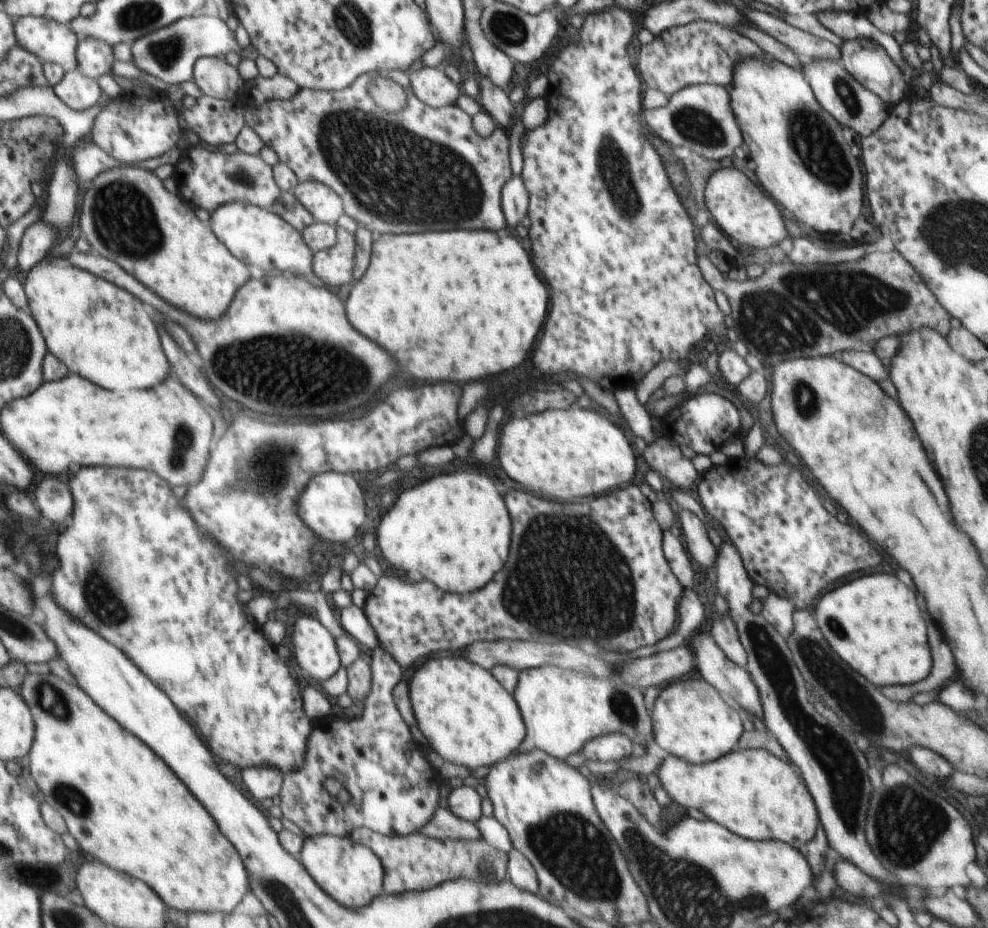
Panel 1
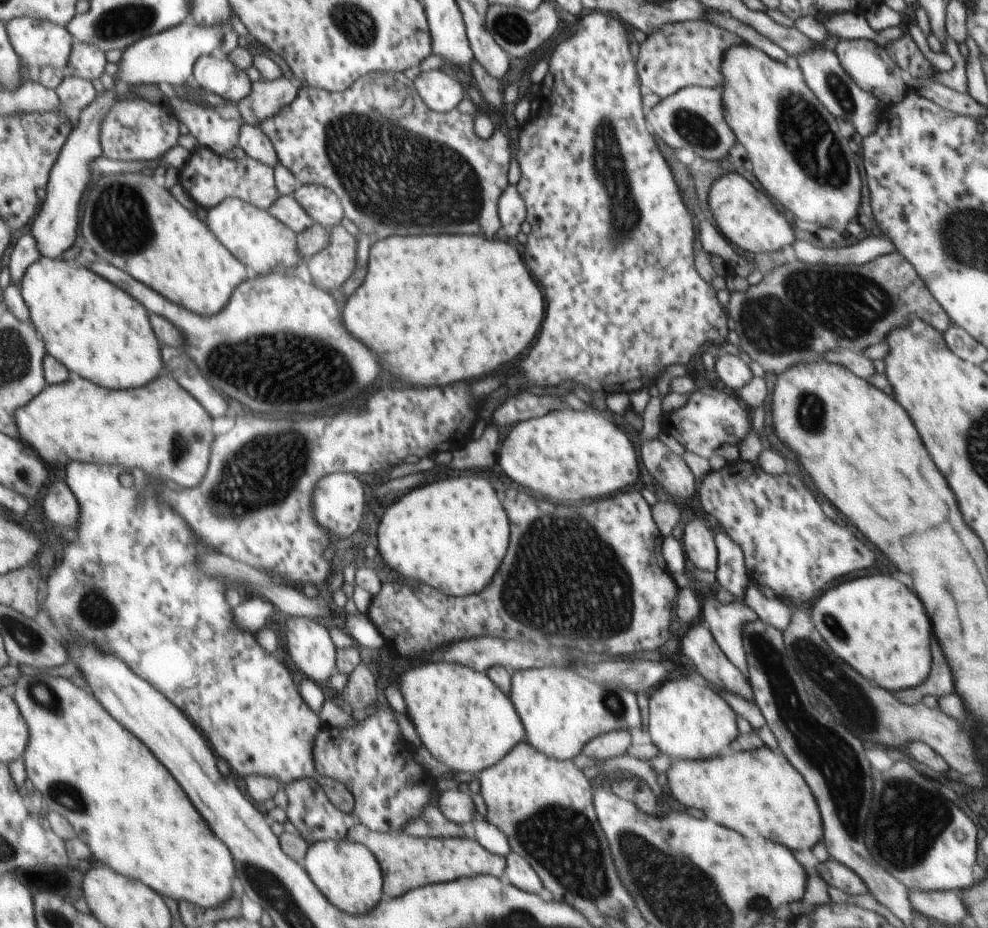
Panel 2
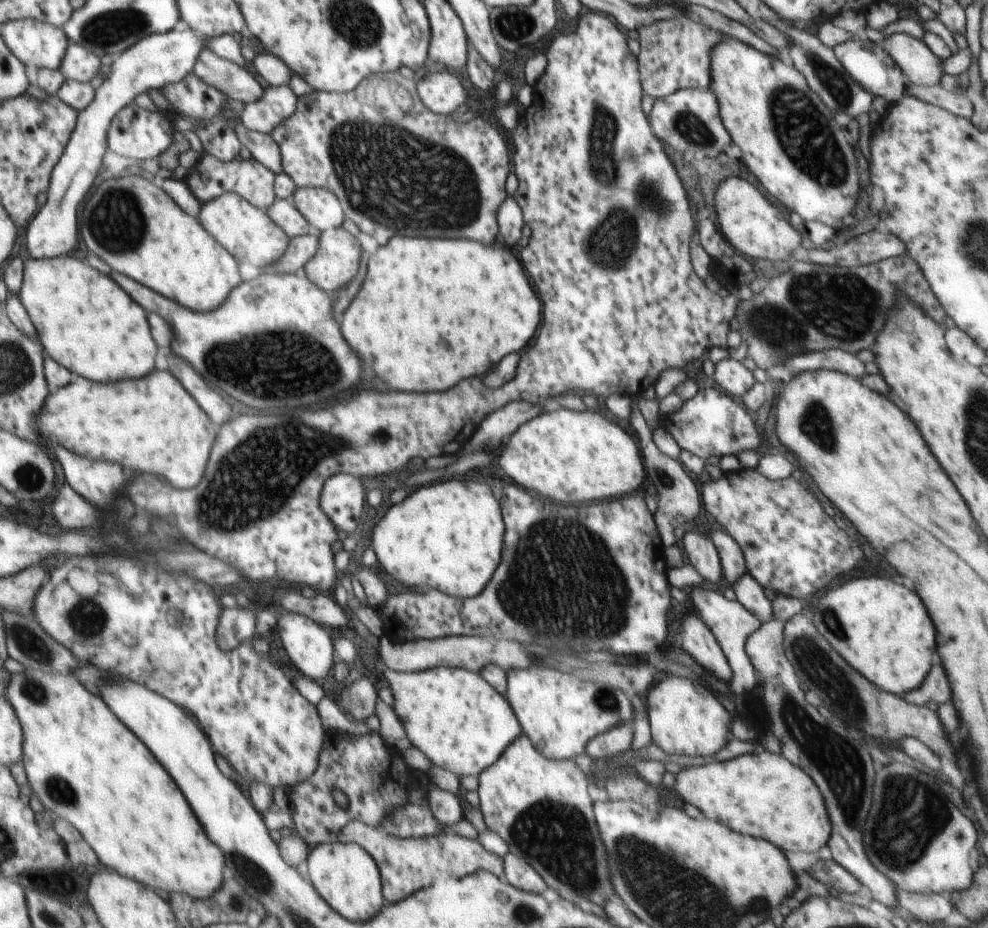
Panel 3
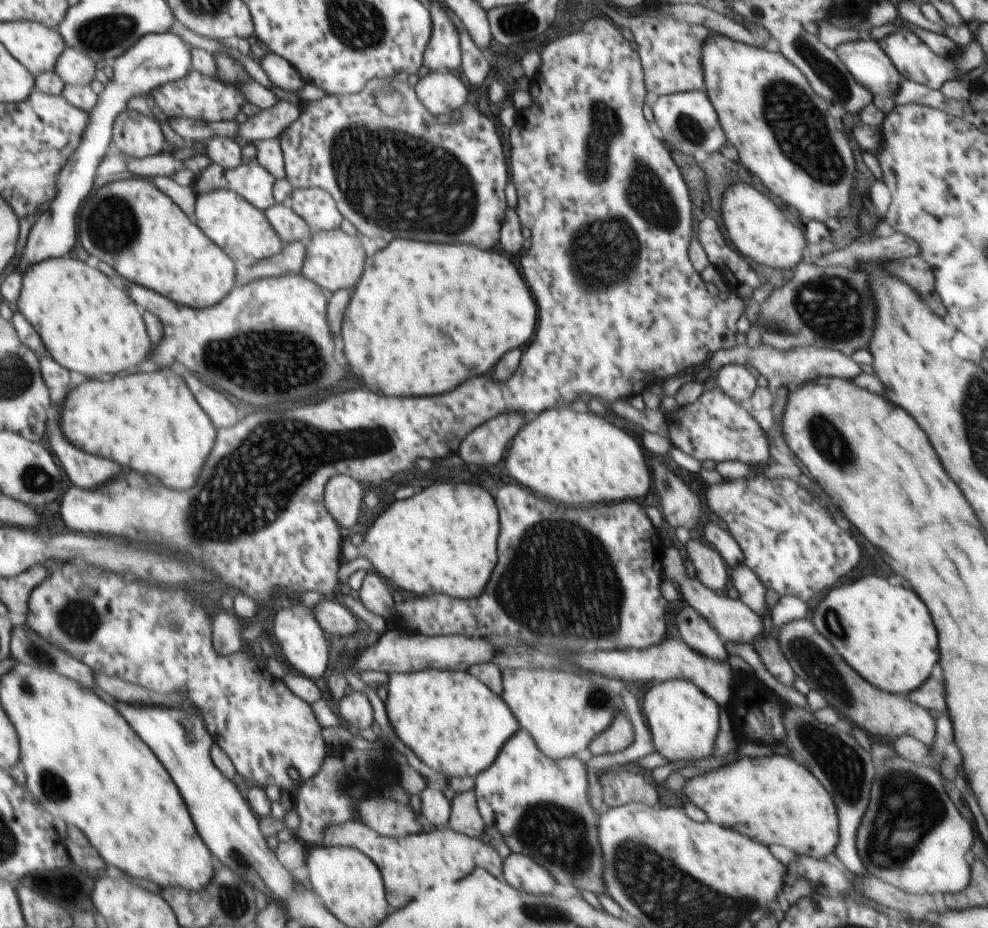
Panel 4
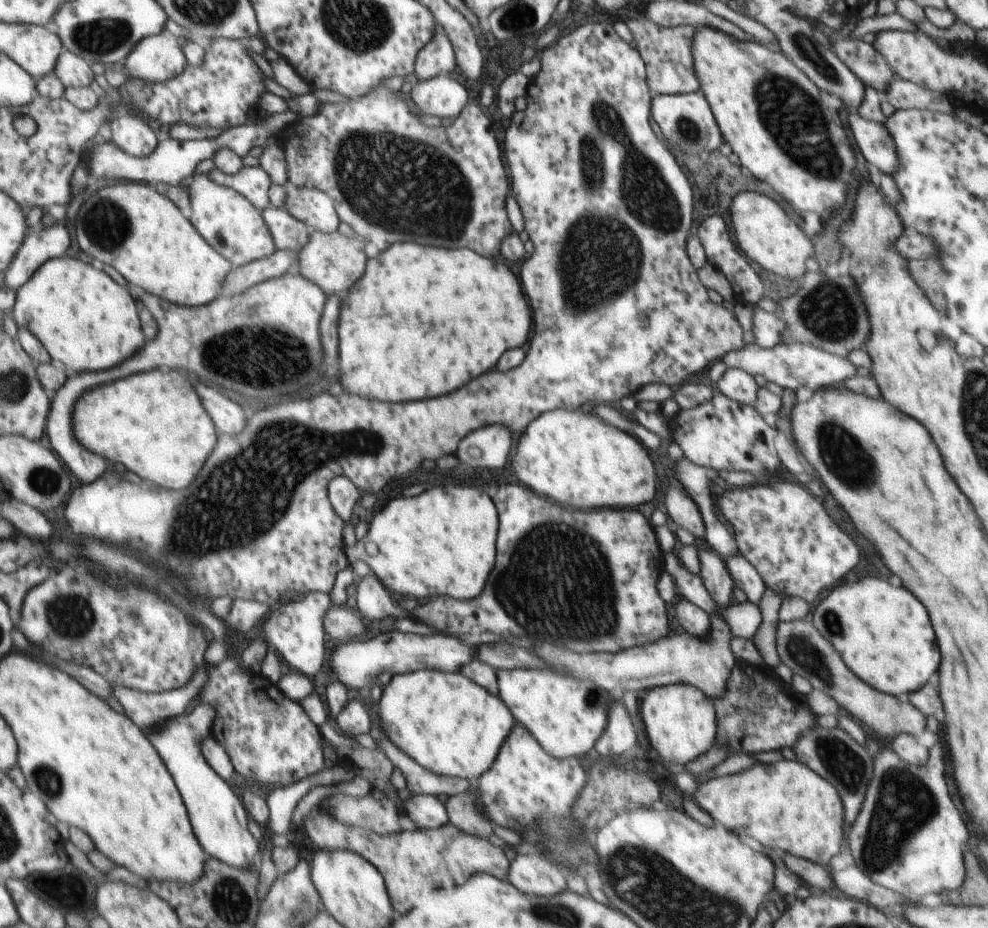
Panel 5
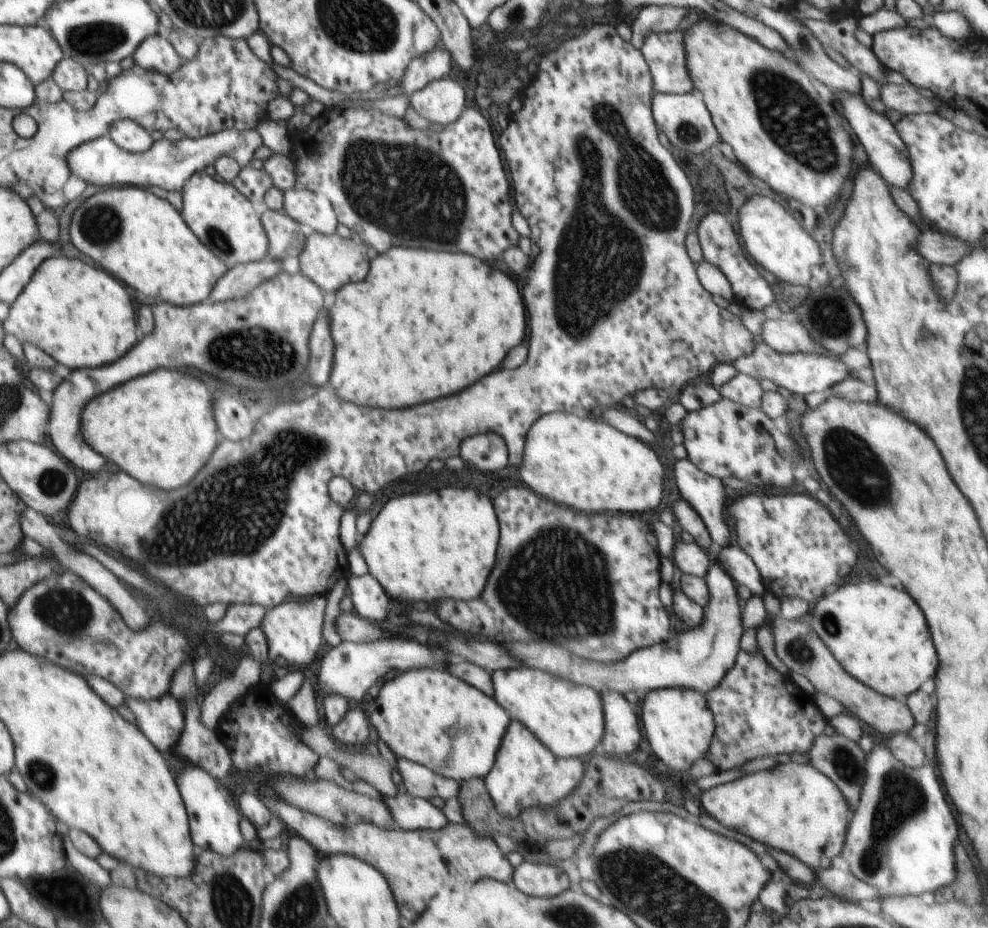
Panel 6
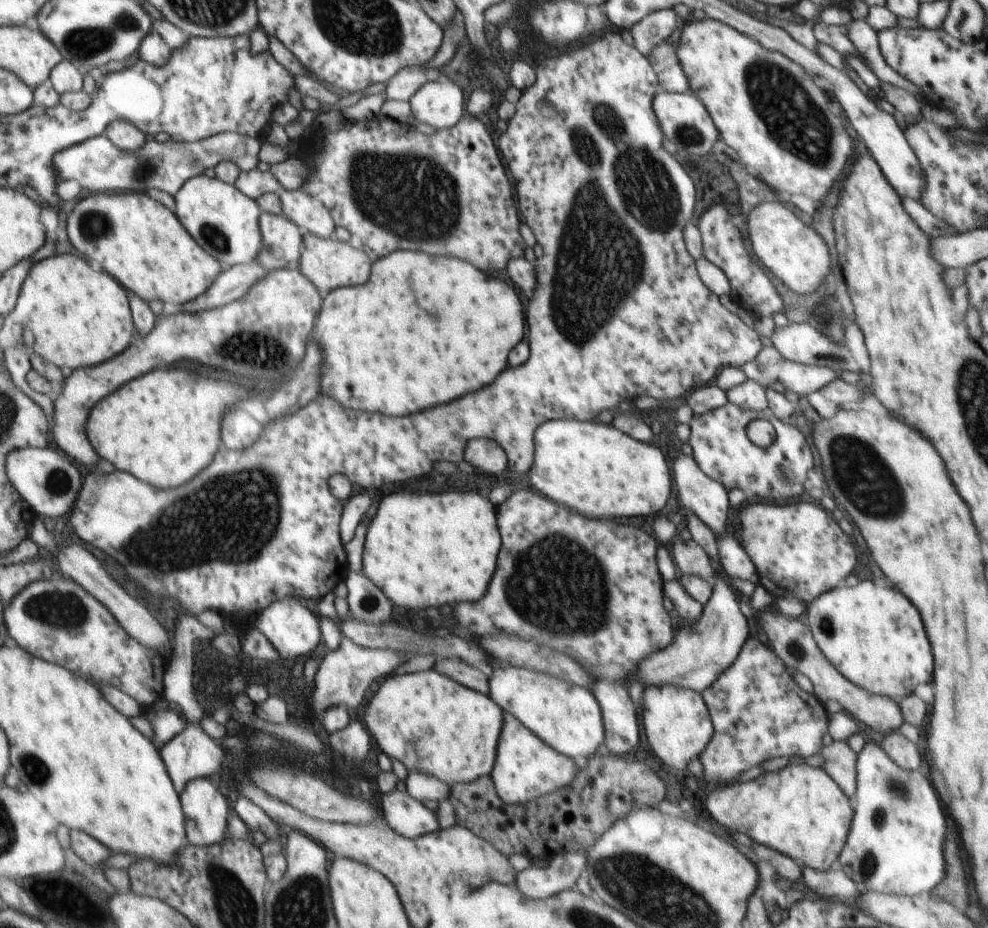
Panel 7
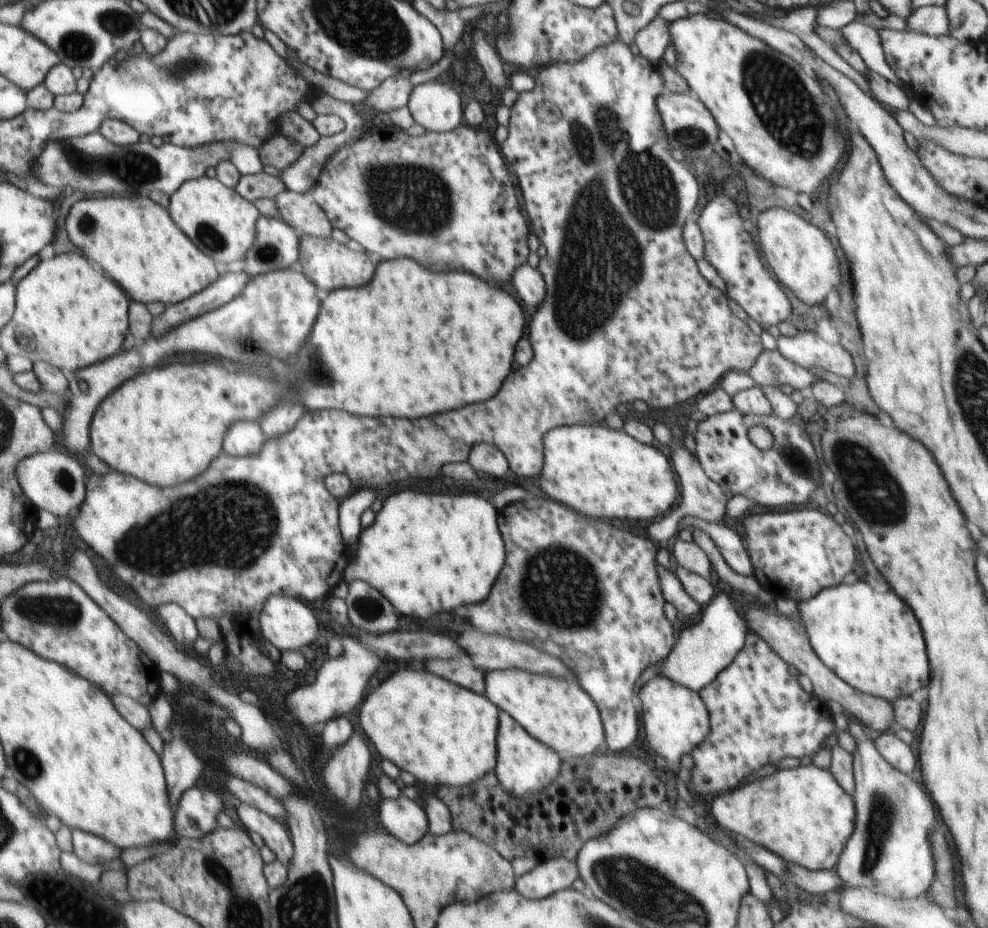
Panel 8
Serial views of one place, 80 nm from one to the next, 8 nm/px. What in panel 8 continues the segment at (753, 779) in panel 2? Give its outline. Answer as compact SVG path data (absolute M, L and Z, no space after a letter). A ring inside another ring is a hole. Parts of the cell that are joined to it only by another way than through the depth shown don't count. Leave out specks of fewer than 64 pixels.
M810 763L807 766L777 770L771 775L746 782L732 791L713 798L712 814L718 825L728 828L733 835L742 834L786 863L794 863L811 871L829 870L836 866L841 852L855 827L856 807L851 797L828 769Z

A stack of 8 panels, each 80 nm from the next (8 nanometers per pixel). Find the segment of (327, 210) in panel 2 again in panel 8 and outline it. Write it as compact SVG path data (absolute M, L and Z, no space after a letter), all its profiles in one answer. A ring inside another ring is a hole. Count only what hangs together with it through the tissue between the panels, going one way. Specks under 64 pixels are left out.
M286 190L274 199L280 219L299 234L325 239L331 236L333 226L311 193Z

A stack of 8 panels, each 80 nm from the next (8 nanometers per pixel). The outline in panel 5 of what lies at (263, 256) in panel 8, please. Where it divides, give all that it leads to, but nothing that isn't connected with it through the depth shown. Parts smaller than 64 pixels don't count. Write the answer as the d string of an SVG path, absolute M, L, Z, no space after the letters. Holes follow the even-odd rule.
M268 205L261 210L261 217L271 232L276 250L298 253L308 242L307 226L294 218L285 208Z

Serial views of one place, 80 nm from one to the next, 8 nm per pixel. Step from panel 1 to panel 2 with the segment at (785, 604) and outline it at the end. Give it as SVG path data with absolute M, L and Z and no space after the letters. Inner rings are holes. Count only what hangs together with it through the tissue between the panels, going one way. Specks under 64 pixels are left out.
M752 580L744 591L743 602L756 612L756 618L774 625L783 632L790 622L792 612L782 604L781 600L782 598L764 596Z

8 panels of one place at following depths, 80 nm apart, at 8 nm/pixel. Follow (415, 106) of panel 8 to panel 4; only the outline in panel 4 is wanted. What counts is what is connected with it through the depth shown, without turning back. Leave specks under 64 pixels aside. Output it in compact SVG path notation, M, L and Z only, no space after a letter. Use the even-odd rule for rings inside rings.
M453 71L429 72L414 89L417 99L435 117L460 109L468 96L466 86Z

